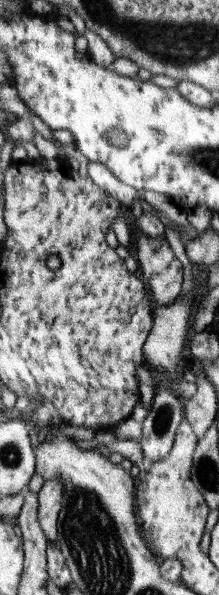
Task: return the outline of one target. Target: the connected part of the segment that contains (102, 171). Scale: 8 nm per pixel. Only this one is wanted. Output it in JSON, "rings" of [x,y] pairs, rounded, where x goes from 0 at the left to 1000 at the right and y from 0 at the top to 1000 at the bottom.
{"rings":[[[406,271],[397,287],[406,299],[438,311],[452,311],[479,323],[539,333],[575,345],[594,346],[621,338],[612,334],[639,334],[626,318],[539,301],[470,274]]]}

